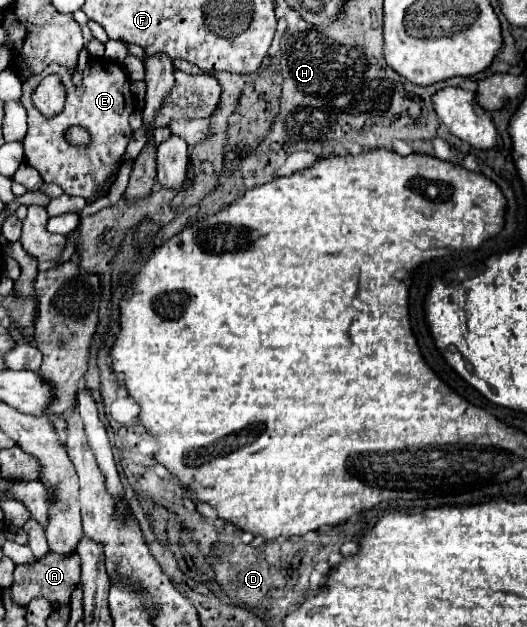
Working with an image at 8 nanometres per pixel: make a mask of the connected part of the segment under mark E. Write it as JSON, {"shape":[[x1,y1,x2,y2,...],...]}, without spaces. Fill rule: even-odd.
{"shape":[[90,58,82,86,76,88,72,86,72,72,60,68,58,64,50,64,48,68,44,68,42,74,32,76,32,80,26,80,22,84,22,92,22,106,28,110,28,132,24,138,26,164,36,168,44,182,58,184,68,196,82,196,86,200,102,198,104,184,120,170,128,140,132,136,128,116,136,110,136,102,130,92,130,80,124,74,122,66,104,58],[50,74,60,76,62,86,66,90,66,104,60,114,48,118,40,114,40,110,32,104,32,92],[70,126,84,126,90,132,90,148,76,148,64,140,64,132]]}

